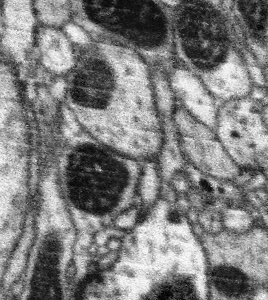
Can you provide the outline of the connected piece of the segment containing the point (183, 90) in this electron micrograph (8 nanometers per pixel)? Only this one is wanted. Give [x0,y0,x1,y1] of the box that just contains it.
[170,63,218,129]

